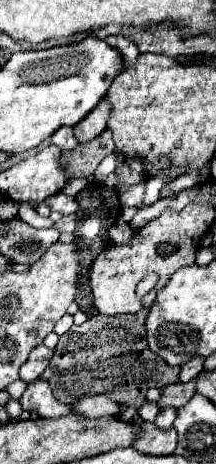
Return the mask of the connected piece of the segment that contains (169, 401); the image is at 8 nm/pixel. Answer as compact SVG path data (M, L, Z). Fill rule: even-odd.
M189 381L189 383L171 383L171 385L165 385L163 387L163 393L161 393L161 399L157 401L157 405L163 409L163 407L183 407L191 397L195 395L195 381Z

